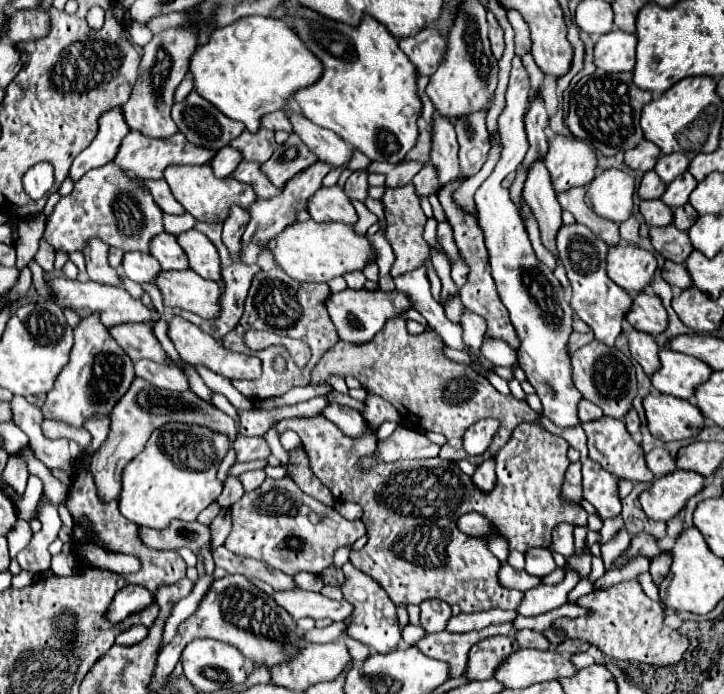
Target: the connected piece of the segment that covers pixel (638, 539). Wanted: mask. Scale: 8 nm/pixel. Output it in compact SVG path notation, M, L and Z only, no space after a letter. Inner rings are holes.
M636 533L632 537L632 543L630 543L630 549L624 553L626 559L638 555L638 553L644 553L648 559L656 557L656 553L660 553L660 547L658 547L658 539L652 537L650 533Z

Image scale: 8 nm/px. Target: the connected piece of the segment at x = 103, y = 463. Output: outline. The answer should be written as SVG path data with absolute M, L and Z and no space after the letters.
M140 377L130 385L128 393L116 403L110 417L112 417L112 425L110 425L108 439L100 445L100 449L92 455L92 461L90 461L90 469L102 501L112 501L120 495L122 469L144 449L146 441L150 439L150 433L170 421L208 425L216 431L228 433L228 437L232 439L236 437L234 419L228 417L224 411L216 409L214 405L208 405L206 401L200 401L200 397L196 397L192 391L190 391L190 397L178 397L178 393L168 393L168 389L154 387Z

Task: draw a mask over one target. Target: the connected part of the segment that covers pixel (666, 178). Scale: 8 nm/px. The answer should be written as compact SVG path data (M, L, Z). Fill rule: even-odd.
M670 153L670 155L660 155L654 171L660 175L664 183L674 181L678 175L682 175L688 169L688 157L682 153Z

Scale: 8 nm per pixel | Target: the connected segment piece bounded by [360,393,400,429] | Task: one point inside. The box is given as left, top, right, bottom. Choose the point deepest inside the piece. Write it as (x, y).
(375, 411)

